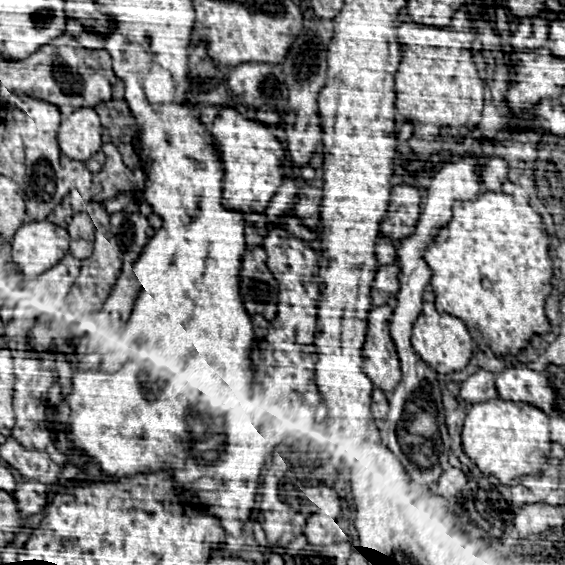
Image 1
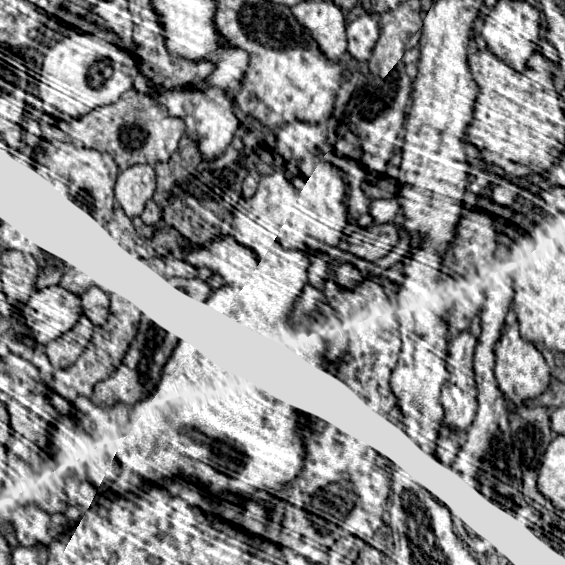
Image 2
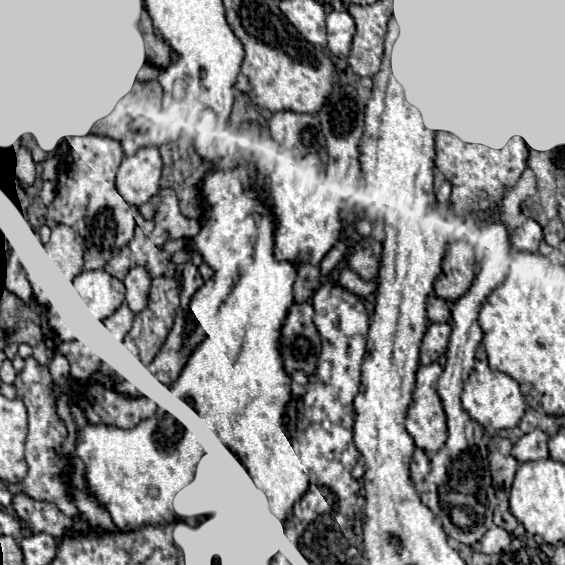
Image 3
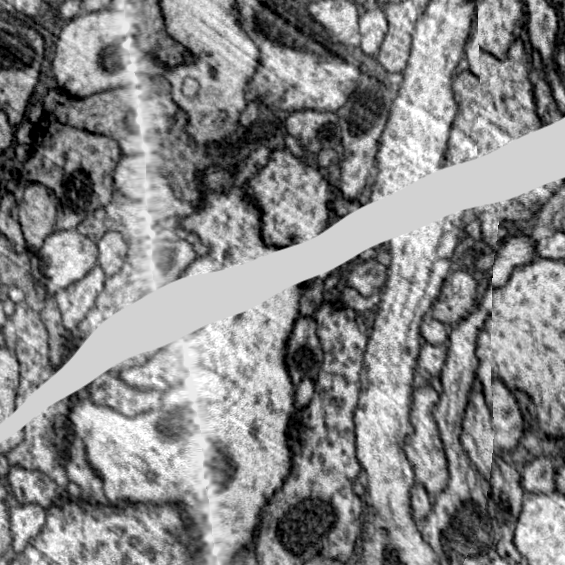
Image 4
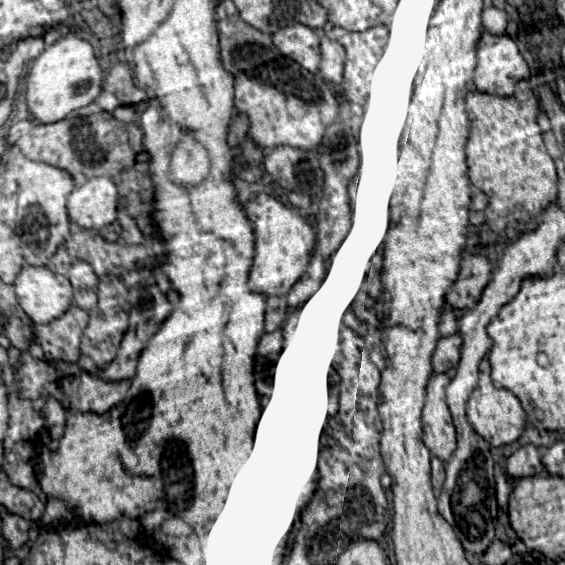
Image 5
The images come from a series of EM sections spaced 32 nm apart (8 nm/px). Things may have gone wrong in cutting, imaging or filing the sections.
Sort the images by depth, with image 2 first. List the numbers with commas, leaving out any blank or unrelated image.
2, 4, 3, 1, 5

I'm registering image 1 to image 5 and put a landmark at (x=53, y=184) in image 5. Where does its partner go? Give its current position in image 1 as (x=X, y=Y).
(x=42, y=118)

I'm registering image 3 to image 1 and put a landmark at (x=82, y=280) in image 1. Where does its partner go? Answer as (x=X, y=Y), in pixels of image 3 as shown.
(x=135, y=332)

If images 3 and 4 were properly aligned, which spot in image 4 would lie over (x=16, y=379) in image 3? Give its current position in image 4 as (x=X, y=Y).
(x=7, y=326)

